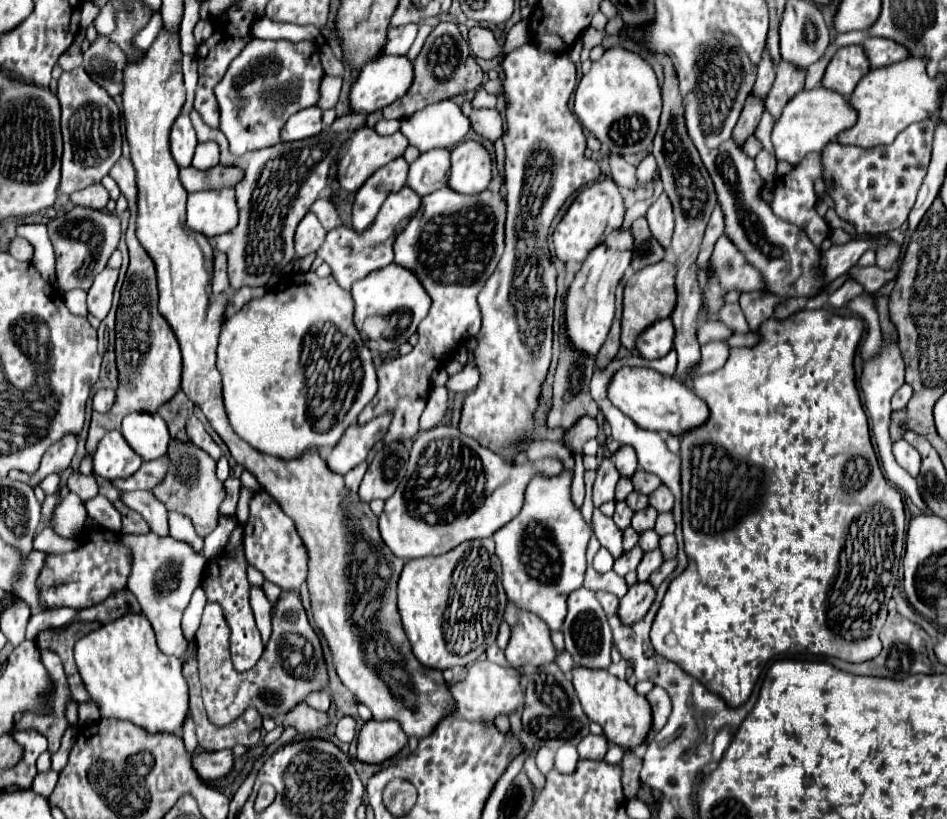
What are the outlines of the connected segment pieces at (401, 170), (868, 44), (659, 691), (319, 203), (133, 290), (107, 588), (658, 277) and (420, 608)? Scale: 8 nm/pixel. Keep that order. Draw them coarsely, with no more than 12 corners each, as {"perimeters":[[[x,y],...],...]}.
{"perimeters":[[[398,157],[358,189],[352,205],[356,233],[370,227],[388,193],[402,189],[408,163]],[[866,39],[862,47],[872,69],[898,63],[908,57],[894,41]],[[654,687],[646,699],[652,705],[654,737],[668,721],[672,701],[662,687]],[[316,199],[316,213],[326,231],[342,225],[336,207],[328,199]],[[110,169],[132,213],[116,313],[118,389],[86,449],[180,389],[178,341],[158,313],[156,269],[134,233],[136,175]],[[86,527],[46,553],[40,607],[88,609],[126,589],[132,551]],[[664,259],[626,279],[622,345],[676,307],[676,265]],[[470,543],[410,559],[398,609],[418,661],[468,665],[444,641],[452,573]]]}

